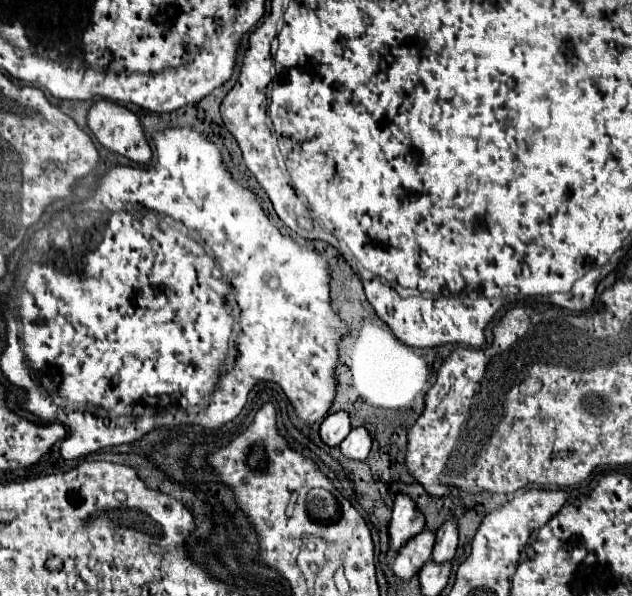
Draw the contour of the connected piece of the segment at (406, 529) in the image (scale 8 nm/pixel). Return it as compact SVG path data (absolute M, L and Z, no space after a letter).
M398 494L392 508L392 520L388 524L390 548L386 560L390 562L408 540L412 540L416 534L422 532L422 528L424 528L424 518L420 510L414 506L414 502L408 496Z

